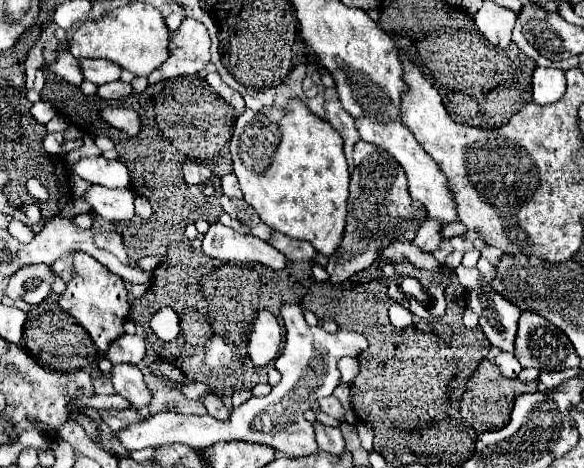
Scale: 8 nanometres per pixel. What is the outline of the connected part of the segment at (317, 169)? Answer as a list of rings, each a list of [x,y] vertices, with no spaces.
[[[290,99],[282,111],[252,111],[244,109],[244,113],[236,119],[230,153],[234,163],[234,175],[240,181],[240,189],[248,205],[256,209],[260,219],[270,225],[274,231],[280,231],[292,239],[310,241],[316,251],[322,255],[332,255],[342,241],[342,233],[346,227],[346,199],[348,199],[348,163],[342,149],[340,133],[316,113],[312,113],[304,101]]]

